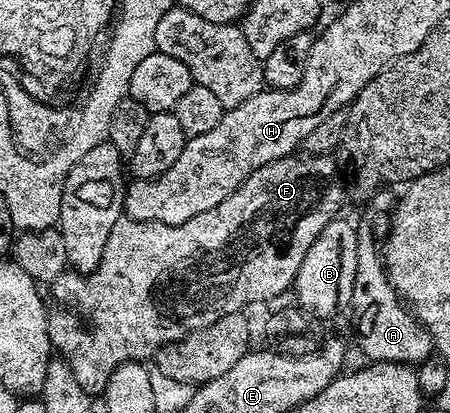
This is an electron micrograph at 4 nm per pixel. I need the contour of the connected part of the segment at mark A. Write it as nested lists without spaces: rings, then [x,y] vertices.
[[[370,223],[356,226],[358,268],[354,272],[354,288],[350,310],[356,313],[356,330],[360,333],[360,350],[372,362],[402,362],[419,364],[433,357],[432,337],[426,327],[408,309],[384,269],[384,260],[376,230]]]

